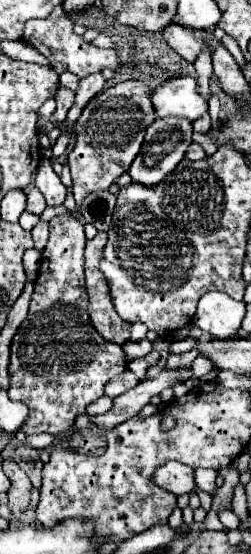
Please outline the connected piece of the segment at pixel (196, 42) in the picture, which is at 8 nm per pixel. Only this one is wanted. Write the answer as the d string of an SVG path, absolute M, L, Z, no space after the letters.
M176 22L162 30L162 38L176 54L180 54L188 62L194 62L198 58L198 52L204 48L204 40L208 42L210 52L220 44L220 40L216 40L212 32L184 30L184 26L176 26Z

